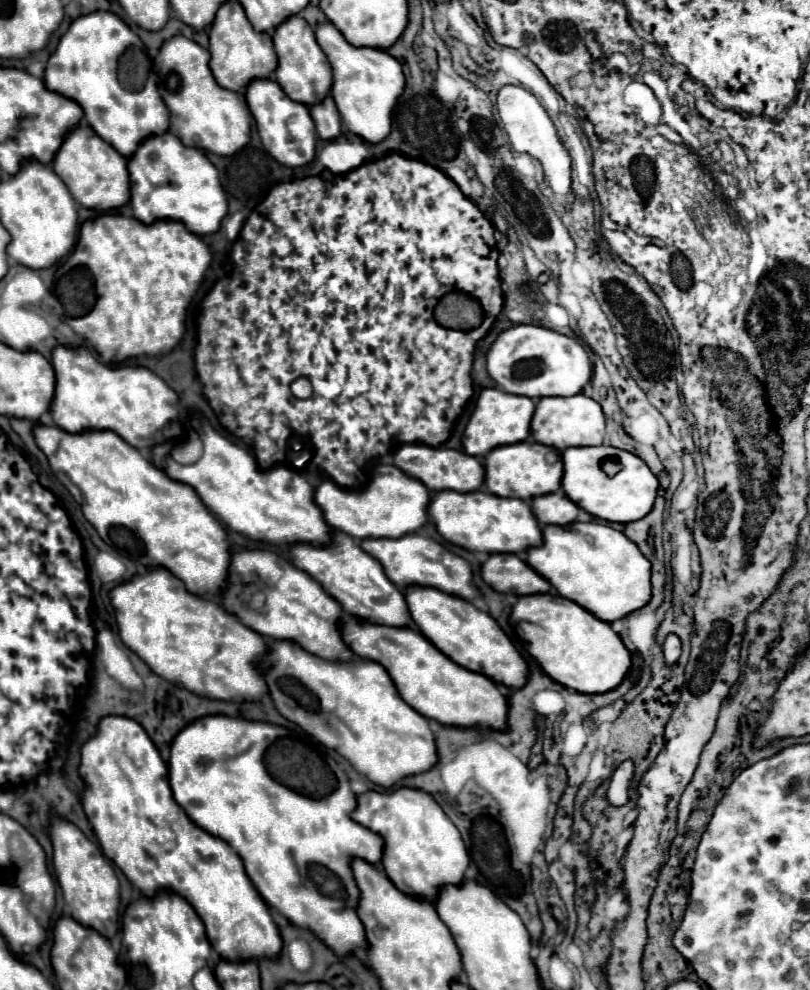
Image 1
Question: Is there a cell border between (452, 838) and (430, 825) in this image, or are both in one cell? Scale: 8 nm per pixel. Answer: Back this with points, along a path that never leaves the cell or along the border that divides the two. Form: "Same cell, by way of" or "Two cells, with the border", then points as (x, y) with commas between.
Same cell, by way of (441, 830)

